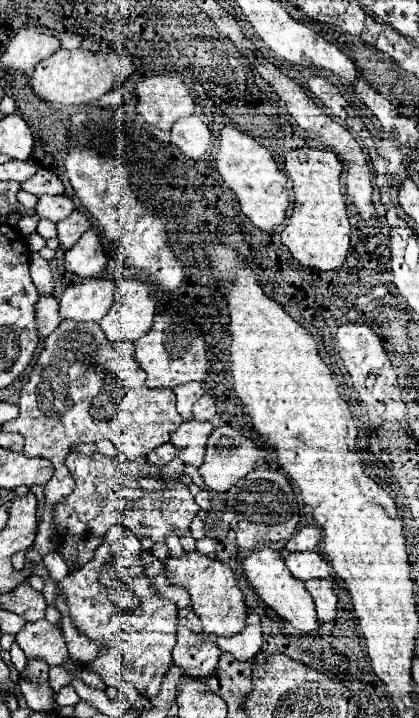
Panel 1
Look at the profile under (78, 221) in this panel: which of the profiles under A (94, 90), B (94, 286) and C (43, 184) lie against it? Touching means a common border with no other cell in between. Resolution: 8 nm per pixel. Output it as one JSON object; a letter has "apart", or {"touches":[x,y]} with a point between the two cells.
{"A":"apart","B":"apart","C":"apart"}

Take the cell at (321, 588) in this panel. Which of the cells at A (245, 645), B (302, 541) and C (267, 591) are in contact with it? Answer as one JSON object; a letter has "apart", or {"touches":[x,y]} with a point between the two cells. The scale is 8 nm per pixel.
{"A":"apart","B":"apart","C":{"touches":[313,601]}}

